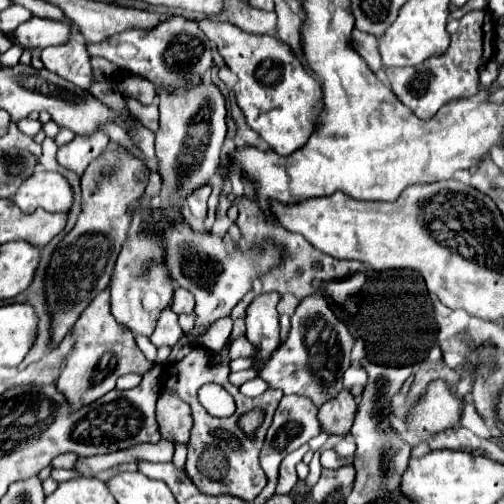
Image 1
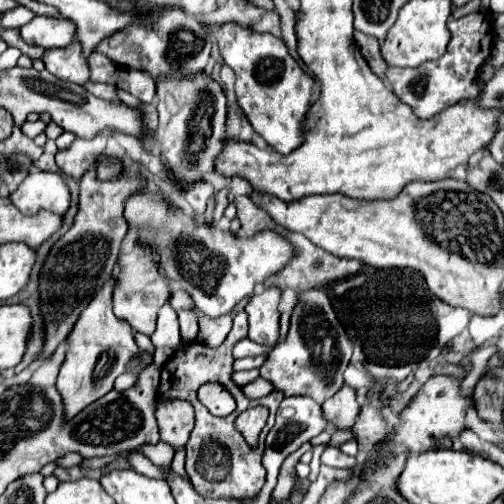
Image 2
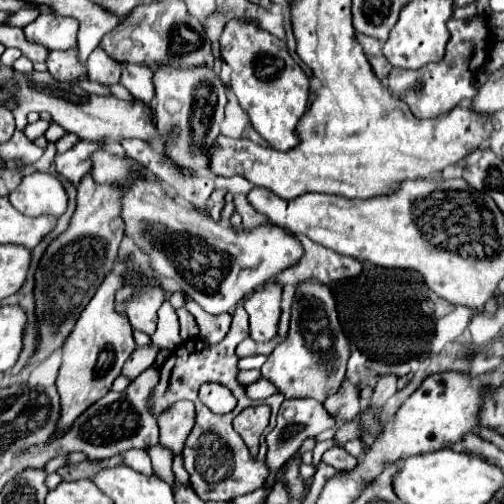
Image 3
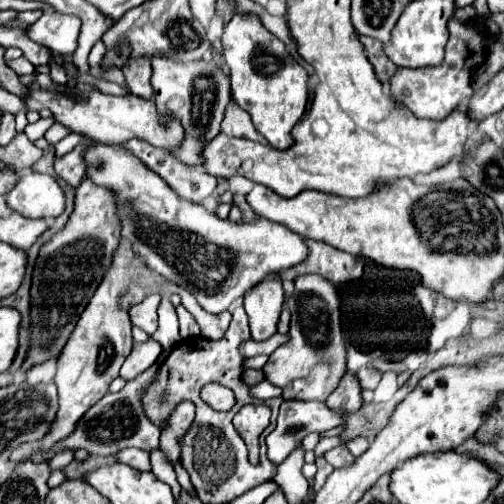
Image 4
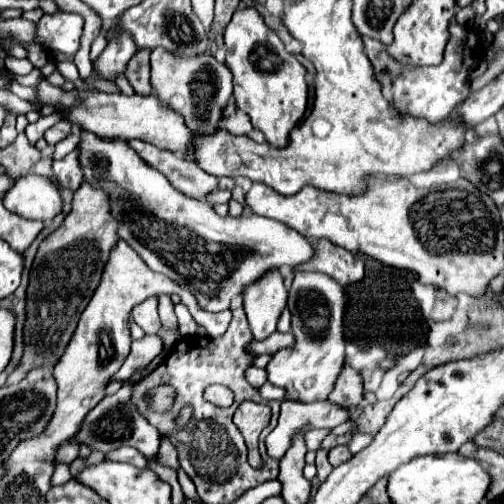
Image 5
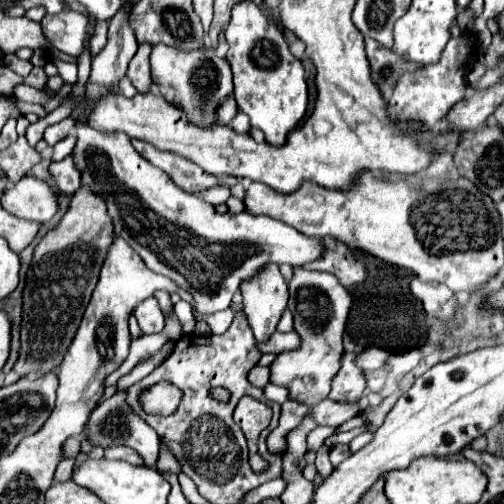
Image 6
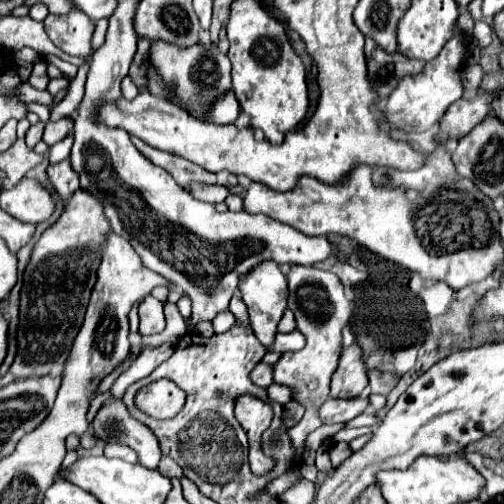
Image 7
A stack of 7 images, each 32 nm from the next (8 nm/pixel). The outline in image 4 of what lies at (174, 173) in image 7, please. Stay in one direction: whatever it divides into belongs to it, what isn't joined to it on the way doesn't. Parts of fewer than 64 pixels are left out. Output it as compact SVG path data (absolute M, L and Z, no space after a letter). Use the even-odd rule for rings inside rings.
M128 140L124 142L124 148L142 160L152 172L164 176L166 184L172 186L172 190L176 190L176 194L184 200L202 204L204 198L208 198L216 188L214 176L206 174L200 168L182 164L168 150L156 148L144 140Z

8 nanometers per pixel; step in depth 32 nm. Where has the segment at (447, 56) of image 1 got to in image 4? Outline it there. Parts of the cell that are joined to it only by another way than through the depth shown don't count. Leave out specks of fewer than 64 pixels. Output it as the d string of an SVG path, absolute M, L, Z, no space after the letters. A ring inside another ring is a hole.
M452 18L448 22L448 30L450 30L450 40L446 44L446 56L444 56L442 64L414 68L414 70L412 68L398 68L396 76L392 76L392 80L390 80L392 96L396 100L400 100L402 104L406 104L416 118L442 120L444 116L448 116L452 112L452 108L458 108L460 104L466 104L474 94L474 90L472 90L472 74L480 68L480 64L486 62L486 28L484 26L480 26L476 20L460 22L460 20Z

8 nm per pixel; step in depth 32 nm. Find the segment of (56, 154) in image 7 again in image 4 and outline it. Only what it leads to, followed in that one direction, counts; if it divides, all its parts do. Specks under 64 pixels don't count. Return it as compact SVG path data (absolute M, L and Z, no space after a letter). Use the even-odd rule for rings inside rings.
M70 132L66 138L62 138L54 148L56 148L56 156L64 156L66 152L70 152L78 142L82 142L82 136Z

